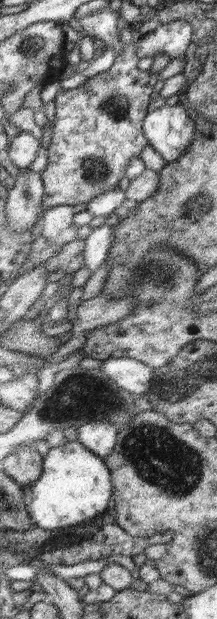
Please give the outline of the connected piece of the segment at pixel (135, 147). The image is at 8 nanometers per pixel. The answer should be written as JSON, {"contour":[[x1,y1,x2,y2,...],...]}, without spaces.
{"contour":[[176,20,160,25,138,41,126,44,106,73,88,79,75,89,58,91,48,161,46,169,40,172,45,189,44,212,60,205,88,204,105,191,118,187,129,163,148,145,143,120,149,113,154,86,159,80,149,70,139,69,138,62,142,57,153,59,157,53,165,53,171,59,181,57,191,44,192,33,192,24,187,21]]}

